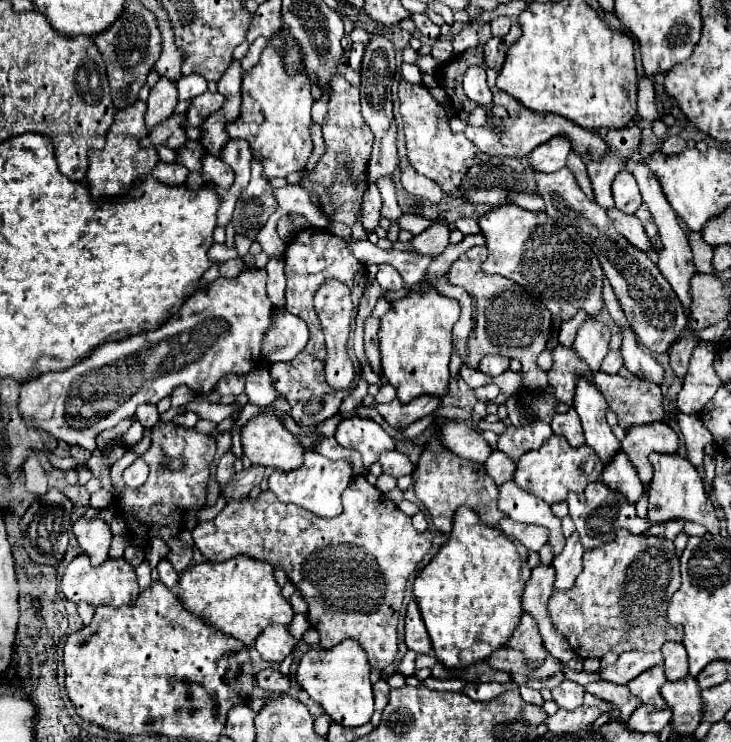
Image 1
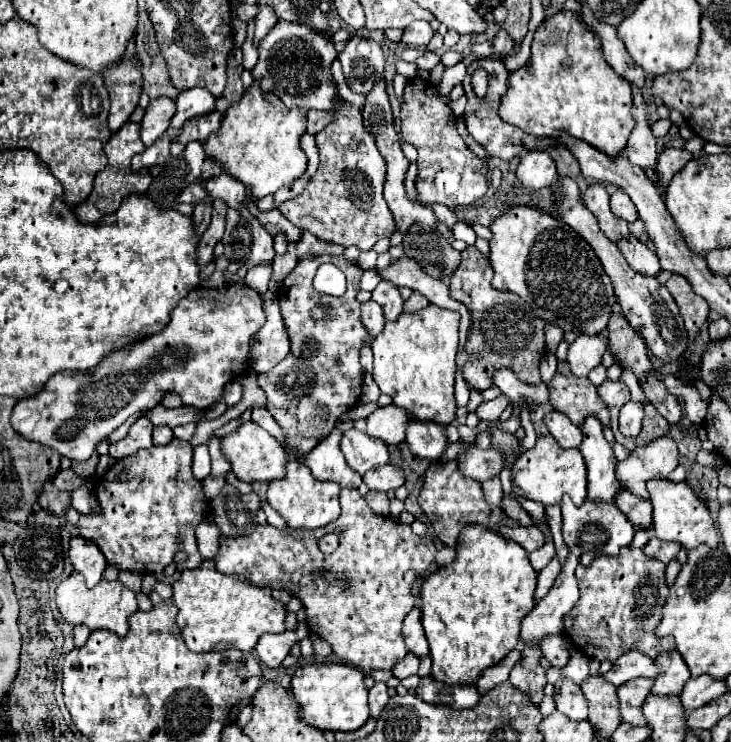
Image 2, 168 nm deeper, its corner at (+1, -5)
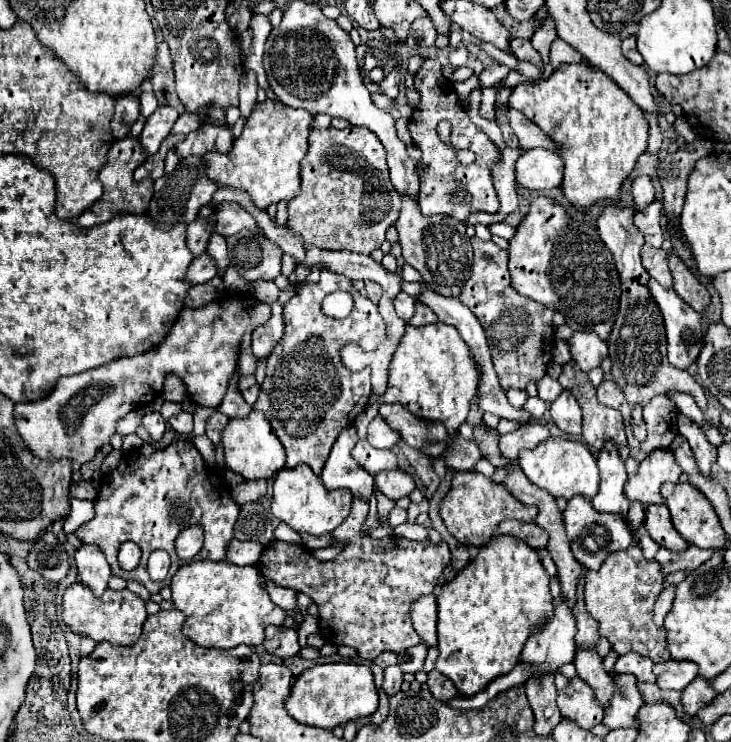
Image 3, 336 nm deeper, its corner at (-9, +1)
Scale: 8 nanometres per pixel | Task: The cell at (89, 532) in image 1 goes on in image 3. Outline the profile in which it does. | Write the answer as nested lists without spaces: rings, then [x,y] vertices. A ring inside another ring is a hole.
[[[99,546],[77,548],[75,562],[77,562],[81,582],[89,586],[95,596],[101,596],[107,588],[111,568],[107,566],[107,558],[103,558],[103,552],[99,550]]]

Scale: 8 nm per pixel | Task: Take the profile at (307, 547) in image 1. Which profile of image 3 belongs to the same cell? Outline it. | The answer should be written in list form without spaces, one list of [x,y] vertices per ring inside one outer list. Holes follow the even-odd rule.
[[[353,498],[349,516],[333,532],[333,542],[347,544],[329,562],[317,560],[301,544],[273,540],[261,550],[257,566],[265,580],[303,592],[319,606],[319,632],[325,640],[337,646],[351,646],[363,660],[373,662],[385,650],[399,654],[421,642],[411,624],[411,604],[415,598],[435,592],[443,568],[451,562],[451,554],[445,542],[431,544],[429,538],[421,542],[397,536],[371,538],[363,532],[367,514],[369,502]]]

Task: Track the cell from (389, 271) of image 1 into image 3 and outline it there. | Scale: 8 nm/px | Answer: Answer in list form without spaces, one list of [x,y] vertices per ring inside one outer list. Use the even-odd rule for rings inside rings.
[[[405,292],[397,294],[397,296],[395,296],[395,300],[393,300],[393,304],[395,304],[397,316],[399,316],[399,318],[403,318],[405,322],[409,322],[409,320],[411,320],[411,316],[415,314],[415,298],[411,298],[411,296],[409,296],[409,294],[405,294]]]

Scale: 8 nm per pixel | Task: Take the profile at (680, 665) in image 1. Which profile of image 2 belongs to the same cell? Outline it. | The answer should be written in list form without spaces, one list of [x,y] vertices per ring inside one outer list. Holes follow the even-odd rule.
[[[667,652],[655,658],[655,664],[659,668],[659,676],[653,682],[651,692],[657,696],[677,696],[681,694],[681,688],[691,678],[691,672],[681,658],[679,652]]]

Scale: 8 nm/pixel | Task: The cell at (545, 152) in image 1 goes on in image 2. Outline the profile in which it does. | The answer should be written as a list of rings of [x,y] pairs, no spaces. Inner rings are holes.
[[[529,152],[521,158],[517,170],[517,180],[521,186],[529,186],[531,190],[539,190],[545,186],[551,186],[557,178],[557,168],[553,164],[553,160],[549,160],[549,156],[545,156],[545,152]]]

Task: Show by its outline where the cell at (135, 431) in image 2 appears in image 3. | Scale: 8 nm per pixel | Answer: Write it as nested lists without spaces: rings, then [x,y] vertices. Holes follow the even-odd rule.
[[[159,412],[145,414],[145,416],[143,416],[143,426],[147,428],[147,432],[151,434],[153,440],[161,440],[163,434],[165,434],[165,430],[167,430],[165,420],[163,420],[163,416],[161,416]]]

